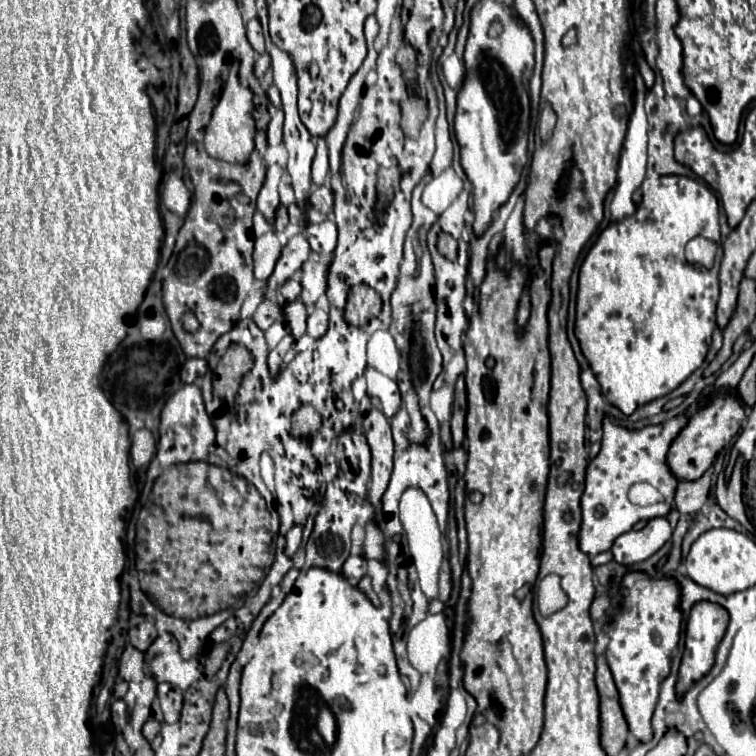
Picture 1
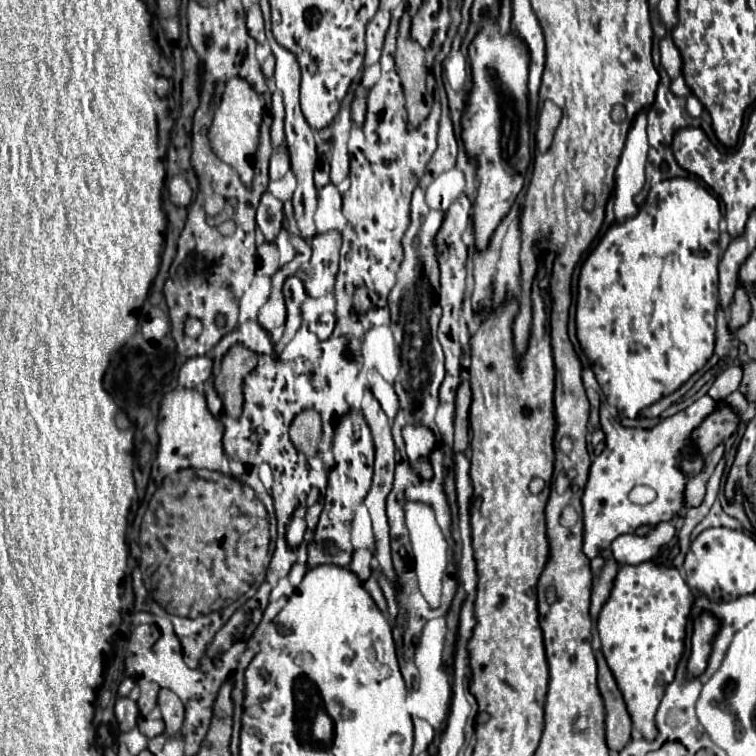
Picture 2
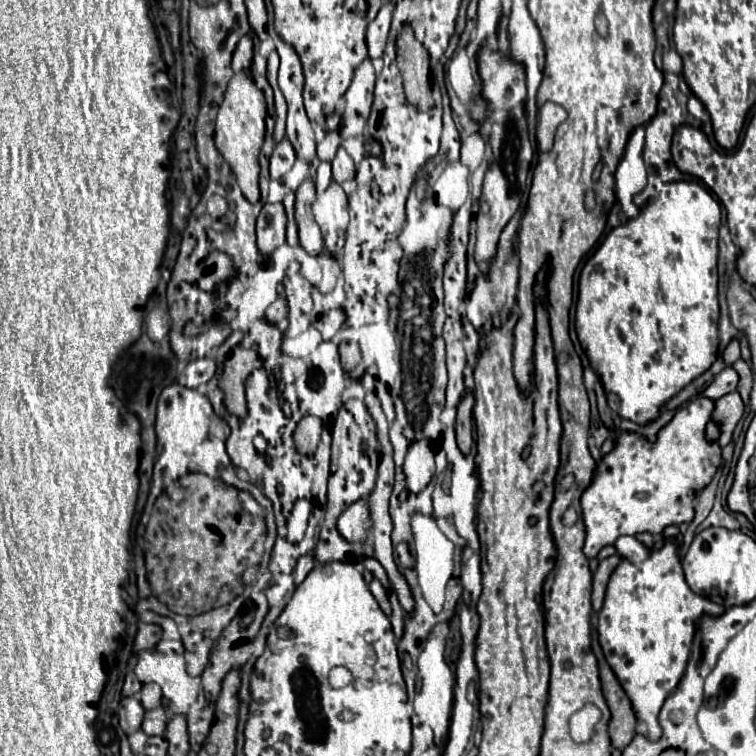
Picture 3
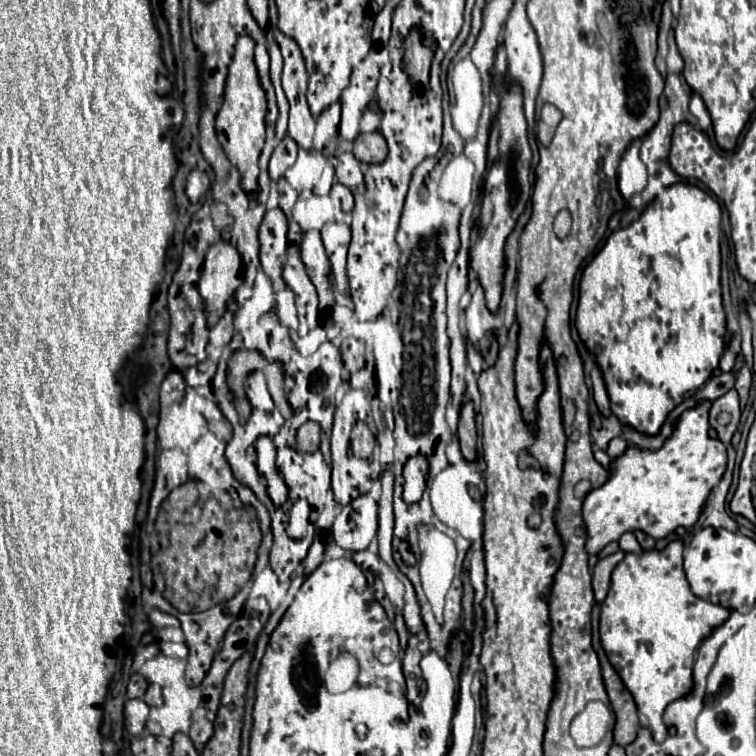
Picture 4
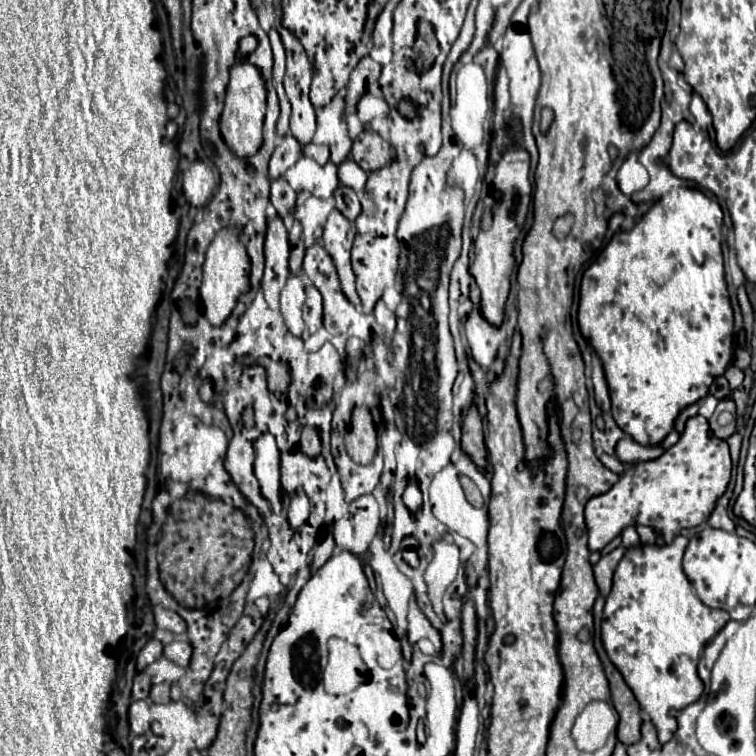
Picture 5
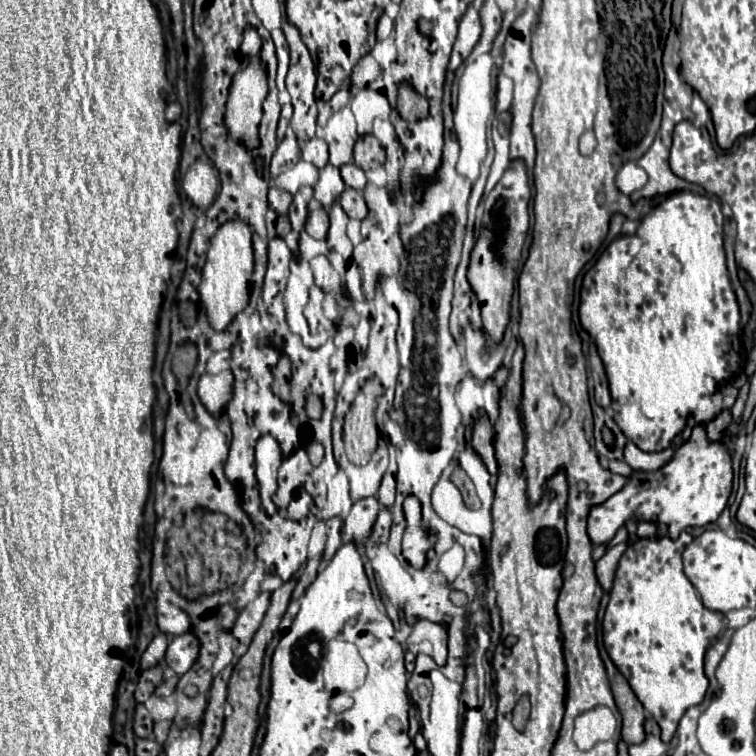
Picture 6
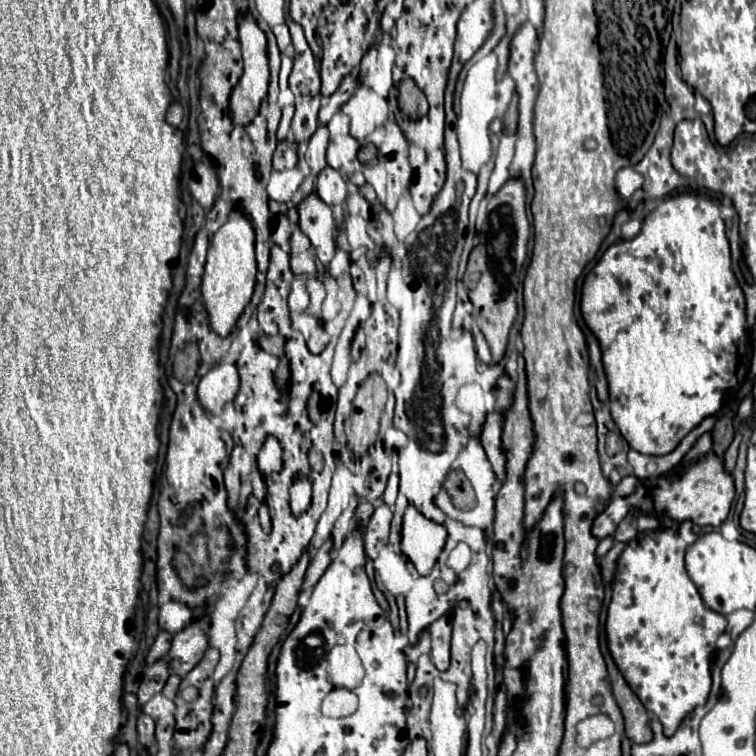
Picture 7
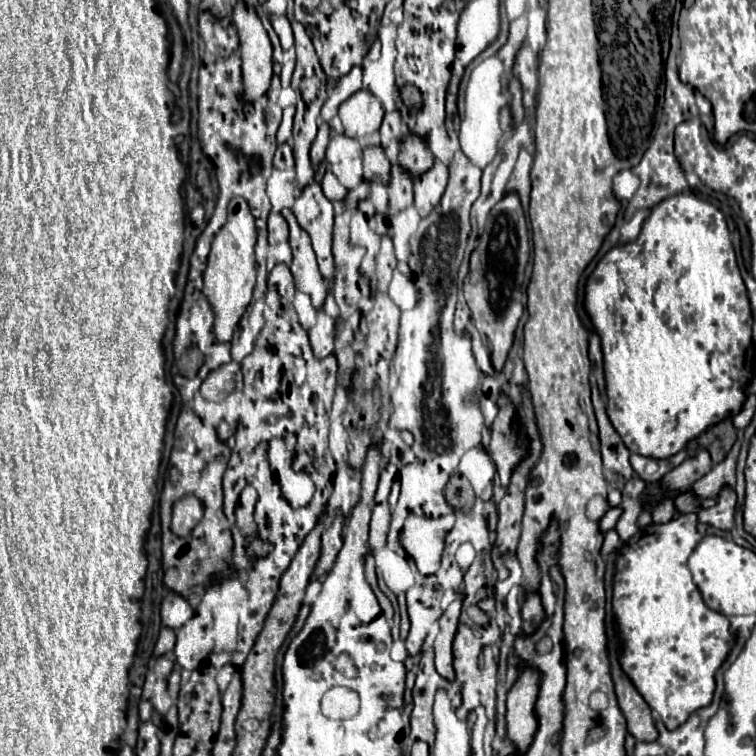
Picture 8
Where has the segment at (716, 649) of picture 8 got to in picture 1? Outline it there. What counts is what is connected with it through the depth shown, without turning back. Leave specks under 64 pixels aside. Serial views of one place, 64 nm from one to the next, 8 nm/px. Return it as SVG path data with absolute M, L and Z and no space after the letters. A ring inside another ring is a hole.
M630 572L622 578L622 610L612 616L612 622L604 624L604 632L610 636L608 644L608 666L612 670L612 676L616 680L616 688L620 692L620 706L624 708L624 720L628 720L628 730L638 742L648 742L652 740L652 714L654 706L658 702L658 690L660 682L668 676L670 672L670 654L678 644L680 638L680 624L682 624L682 612L678 608L680 604L680 586L676 584L674 578L650 578L644 572ZM658 630L662 636L662 642L656 646L652 642L650 632Z

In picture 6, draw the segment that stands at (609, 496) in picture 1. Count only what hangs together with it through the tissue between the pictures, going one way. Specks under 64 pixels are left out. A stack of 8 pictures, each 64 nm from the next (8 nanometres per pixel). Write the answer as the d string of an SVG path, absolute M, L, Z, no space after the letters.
M698 424L692 428L690 438L674 450L674 456L658 470L640 472L634 470L622 490L612 494L602 504L590 508L588 514L588 536L592 546L608 544L620 526L628 520L636 522L660 522L668 526L668 538L676 536L688 526L706 526L716 522L724 510L732 492L732 460L728 444L710 442L706 426Z

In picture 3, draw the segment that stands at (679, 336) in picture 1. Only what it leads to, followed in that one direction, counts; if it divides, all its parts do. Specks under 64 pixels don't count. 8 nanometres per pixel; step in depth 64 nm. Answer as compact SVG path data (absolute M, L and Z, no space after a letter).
M680 180L680 182L672 182L672 184L662 184L662 188L658 190L656 196L652 196L646 206L640 210L640 214L636 218L632 218L630 222L614 228L598 246L598 250L588 258L588 262L584 264L578 282L578 304L576 304L576 332L578 332L578 340L586 352L586 356L590 358L592 370L596 372L596 376L600 378L604 392L606 392L606 400L608 406L612 410L616 410L620 414L620 418L628 418L628 420L640 420L640 424L646 424L650 420L654 420L658 416L660 406L670 400L674 394L678 394L686 384L690 384L696 376L700 376L704 370L708 370L712 366L712 362L716 360L716 352L718 352L718 316L720 316L718 286L719 274L716 268L718 262L718 240L720 228L720 204L718 200L698 182L690 182L690 180Z

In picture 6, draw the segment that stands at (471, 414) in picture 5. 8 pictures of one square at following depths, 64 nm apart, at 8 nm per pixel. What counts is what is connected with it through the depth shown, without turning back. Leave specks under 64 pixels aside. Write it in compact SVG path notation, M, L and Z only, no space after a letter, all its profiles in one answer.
M478 410L478 418L472 426L472 450L480 456L480 460L484 462L484 466L488 468L490 474L496 474L498 472L498 464L496 464L496 458L494 458L494 428L492 424L488 422L488 416L484 410Z

